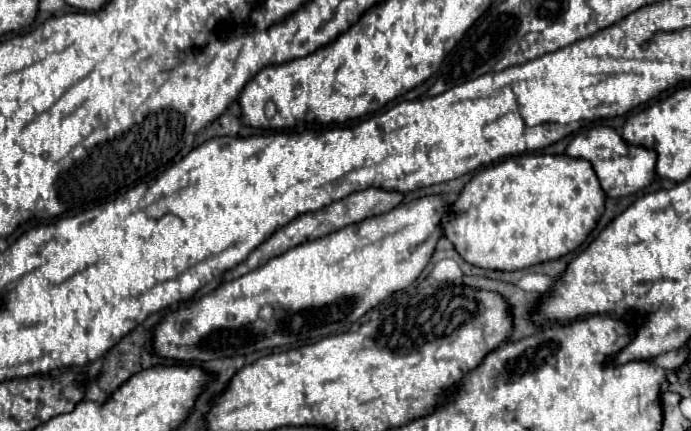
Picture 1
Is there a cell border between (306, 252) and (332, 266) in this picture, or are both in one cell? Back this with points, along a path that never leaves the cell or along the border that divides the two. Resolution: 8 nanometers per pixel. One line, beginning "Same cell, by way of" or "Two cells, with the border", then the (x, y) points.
Same cell, by way of (315, 259), (331, 271)

